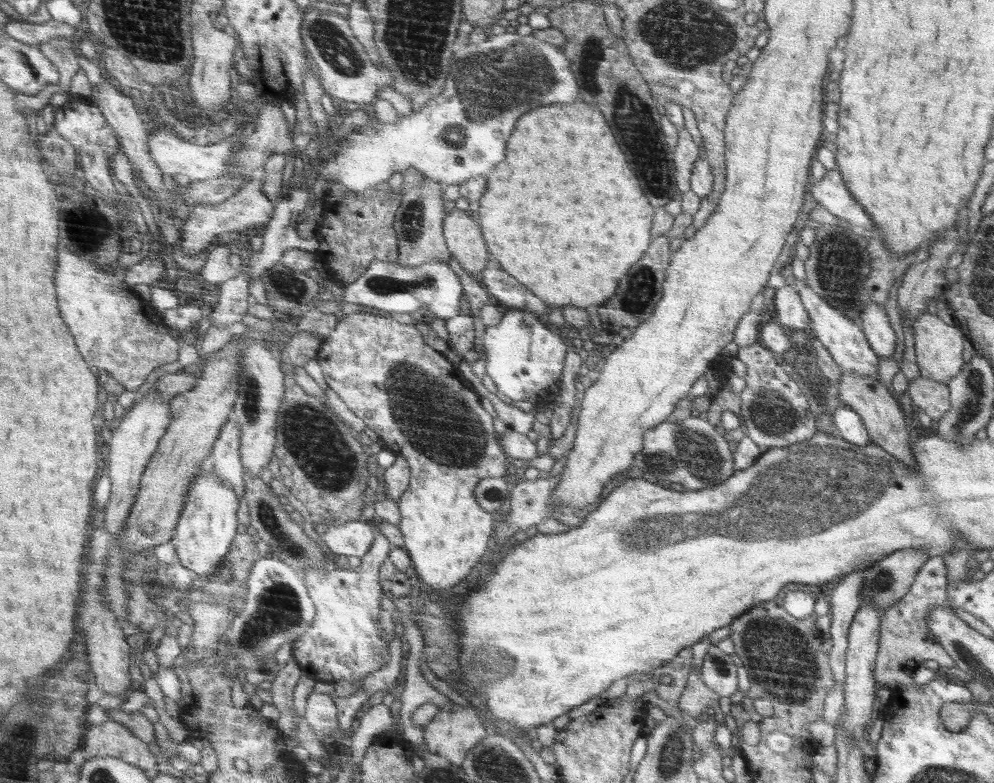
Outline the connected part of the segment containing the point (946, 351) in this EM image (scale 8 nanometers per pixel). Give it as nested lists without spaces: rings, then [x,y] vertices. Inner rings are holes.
[[[922,311],[922,314],[913,322],[915,355],[921,376],[927,379],[934,379],[948,382],[953,376],[960,374],[963,369],[964,358],[962,358],[962,336],[955,326],[944,324],[935,312]]]

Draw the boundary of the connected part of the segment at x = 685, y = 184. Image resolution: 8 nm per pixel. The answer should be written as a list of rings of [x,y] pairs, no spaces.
[[[685,127],[678,130],[678,134],[678,142],[672,153],[673,160],[676,162],[677,187],[680,193],[684,194],[691,190],[691,172],[695,160],[699,158],[698,153],[701,148],[696,145],[692,135],[686,131]]]

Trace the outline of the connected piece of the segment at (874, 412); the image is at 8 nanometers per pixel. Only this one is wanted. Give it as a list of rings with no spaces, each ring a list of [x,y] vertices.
[[[846,372],[843,373],[836,387],[841,403],[851,407],[862,419],[872,443],[884,449],[894,459],[904,463],[906,467],[914,469],[916,460],[912,454],[913,448],[910,448],[910,432],[906,430],[904,414],[898,408],[898,402],[882,386],[882,382],[871,376],[860,376],[853,372]]]

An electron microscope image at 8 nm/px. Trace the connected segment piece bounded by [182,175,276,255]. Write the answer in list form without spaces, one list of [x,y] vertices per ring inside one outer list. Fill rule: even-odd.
[[[255,175],[233,196],[234,198],[226,200],[222,204],[198,204],[195,206],[185,222],[183,251],[190,255],[202,254],[207,251],[208,246],[211,246],[217,237],[227,239],[232,234],[245,232],[250,228],[260,231],[264,225],[268,224],[276,206],[266,198],[261,190],[262,180],[259,180],[258,175]]]

